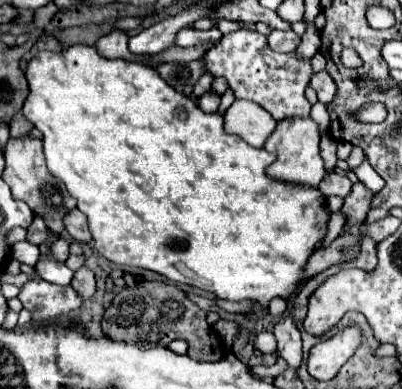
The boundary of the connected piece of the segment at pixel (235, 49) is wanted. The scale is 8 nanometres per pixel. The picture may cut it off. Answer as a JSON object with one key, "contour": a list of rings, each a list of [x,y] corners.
{"contour":[[[186,27],[178,32],[175,43],[179,47],[186,48],[207,45],[213,41],[219,41],[219,43],[203,59],[205,73],[209,73],[213,79],[225,77],[235,99],[255,101],[265,111],[269,111],[271,117],[277,121],[287,119],[287,117],[309,117],[311,103],[305,97],[305,87],[309,85],[313,77],[311,59],[299,57],[295,51],[277,53],[269,47],[267,35],[261,35],[249,29],[239,29],[221,37],[219,29],[199,31],[193,27]]]}

